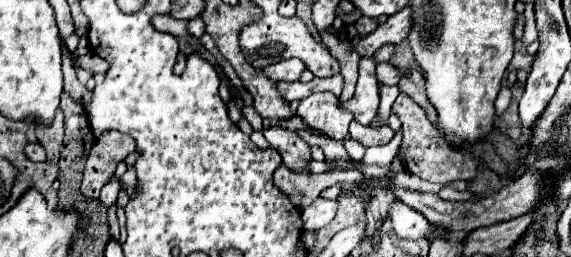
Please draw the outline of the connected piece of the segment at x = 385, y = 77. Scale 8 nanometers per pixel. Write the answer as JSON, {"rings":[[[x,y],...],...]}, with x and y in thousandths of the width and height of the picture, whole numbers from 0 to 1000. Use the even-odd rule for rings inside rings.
{"rings":[[[678,241],[660,249],[660,311],[667,327],[695,327],[699,319],[699,296],[702,296],[702,280],[692,257],[685,257]]]}

